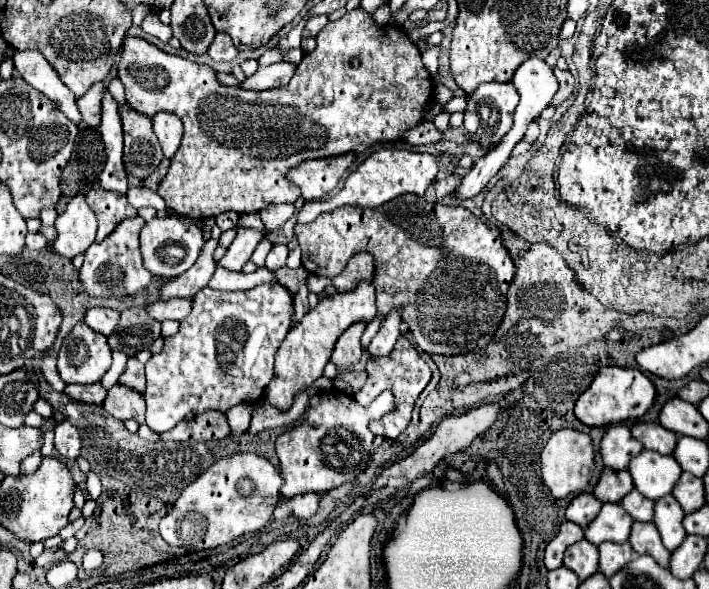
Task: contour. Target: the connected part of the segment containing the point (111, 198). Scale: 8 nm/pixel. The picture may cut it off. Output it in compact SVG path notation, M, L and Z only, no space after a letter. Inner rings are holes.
M90 186L86 190L86 202L98 218L96 242L102 242L108 234L112 234L112 230L124 218L138 216L138 210L134 206L130 206L126 194L118 194L118 192L112 192L112 190Z

